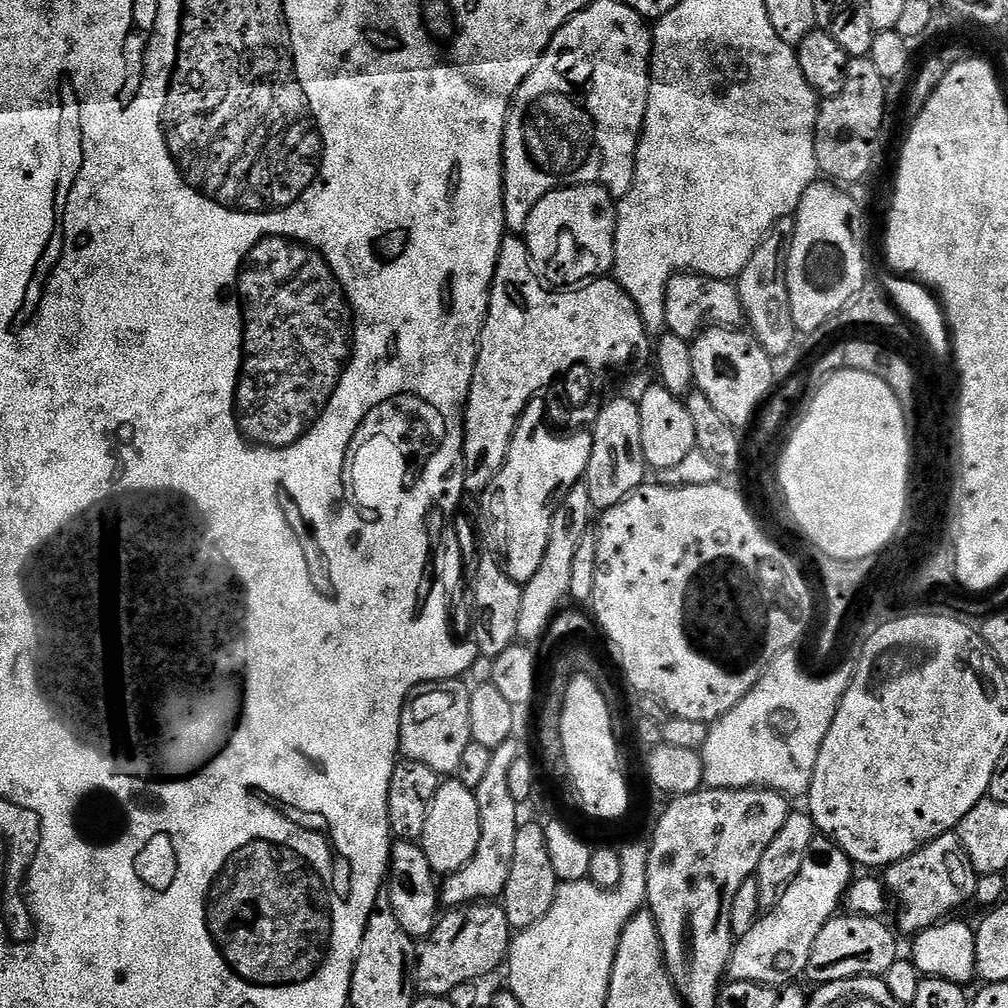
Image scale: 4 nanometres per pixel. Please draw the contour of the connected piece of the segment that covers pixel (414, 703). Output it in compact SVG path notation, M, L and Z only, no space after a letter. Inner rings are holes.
M459 679L437 680L435 684L421 684L404 704L400 715L400 751L407 759L422 762L430 770L454 774L466 746L472 743L470 730L469 685Z

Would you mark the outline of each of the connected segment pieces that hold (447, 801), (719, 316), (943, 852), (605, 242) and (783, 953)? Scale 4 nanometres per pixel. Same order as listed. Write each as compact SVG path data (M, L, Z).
M445 779L438 786L438 794L434 794L434 802L430 802L430 814L426 814L426 830L422 830L418 841L433 873L446 877L451 872L462 870L466 862L474 858L474 850L478 850L479 837L480 815L475 791L462 786L458 779Z
M682 272L670 278L666 286L666 306L664 322L667 331L673 336L689 342L710 327L708 320L716 312L714 320L717 328L736 328L745 323L744 307L735 283L726 280L711 280L709 276L698 276L694 272Z
M955 831L935 836L914 854L888 865L882 883L891 899L900 903L900 912L917 929L929 928L951 917L963 904L972 904L976 895L976 871Z
M598 184L560 188L540 199L522 233L536 275L552 288L572 288L607 275L615 267L616 206L615 197Z
M818 838L810 846L810 854L806 854L806 862L802 862L802 870L798 870L798 878L790 882L786 894L782 894L780 901L767 909L756 921L750 934L739 937L735 941L732 957L728 963L727 975L732 980L754 982L769 986L788 986L805 975L810 962L810 950L814 946L814 938L818 938L818 930L826 926L826 922L841 911L842 901L853 884L854 865L849 856L836 845L831 838Z

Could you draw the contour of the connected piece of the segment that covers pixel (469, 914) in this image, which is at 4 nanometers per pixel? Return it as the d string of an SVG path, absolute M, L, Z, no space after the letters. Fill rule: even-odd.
M477 902L463 904L461 908L448 908L437 919L436 928L419 945L416 957L415 987L426 996L446 996L454 986L462 986L473 982L480 982L483 976L491 972L501 971L502 965L507 961L508 949L512 947L514 929L508 925L508 919L503 907L496 902Z

